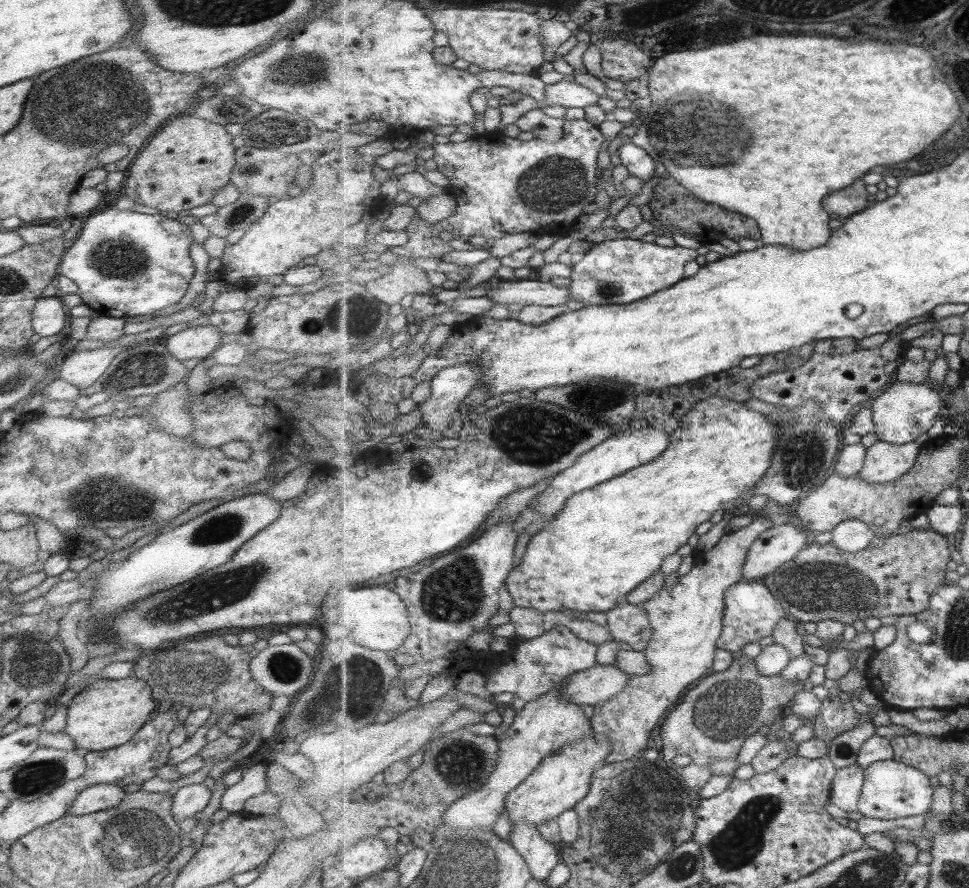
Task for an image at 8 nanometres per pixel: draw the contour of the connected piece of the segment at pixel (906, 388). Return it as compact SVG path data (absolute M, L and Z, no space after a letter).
M896 382L886 393L874 400L877 434L880 439L905 445L930 432L947 408L944 397L928 383Z

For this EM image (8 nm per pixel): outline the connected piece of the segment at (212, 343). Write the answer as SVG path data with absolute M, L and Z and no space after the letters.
M211 325L189 327L168 337L166 347L171 356L185 363L194 358L204 360L218 348L222 336L220 329Z

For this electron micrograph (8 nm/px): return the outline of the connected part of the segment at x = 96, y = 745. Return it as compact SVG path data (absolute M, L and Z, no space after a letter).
M135 677L95 680L76 695L67 707L65 734L72 738L80 752L98 752L123 746L146 724L150 714L157 710L158 704L144 680Z

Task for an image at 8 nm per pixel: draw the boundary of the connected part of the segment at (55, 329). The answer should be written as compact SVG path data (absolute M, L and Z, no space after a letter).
M43 297L38 299L33 310L33 330L44 338L57 335L66 326L66 312L61 297Z

